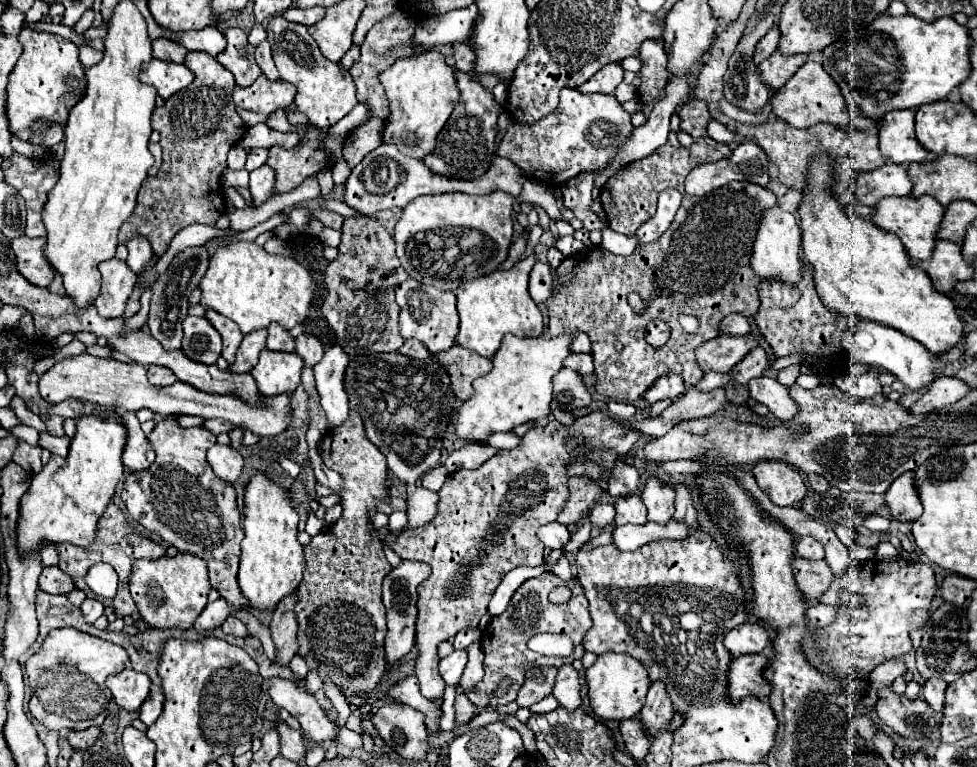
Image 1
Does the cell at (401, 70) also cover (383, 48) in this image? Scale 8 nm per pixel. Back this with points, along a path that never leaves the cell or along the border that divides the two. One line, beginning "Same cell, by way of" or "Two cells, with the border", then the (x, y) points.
Two cells, with the border (386, 121), (390, 116), (389, 101), (380, 83), (379, 76), (384, 71), (387, 71), (390, 65), (393, 65), (397, 60), (413, 57), (431, 50)

